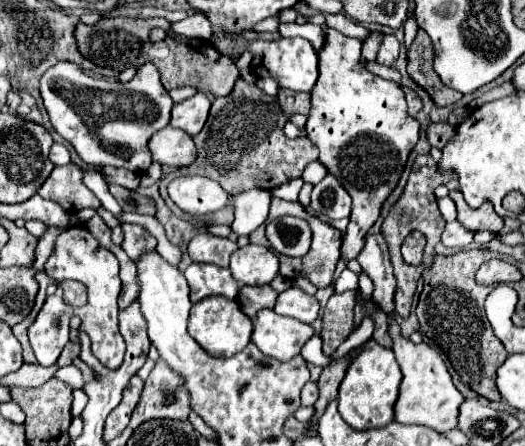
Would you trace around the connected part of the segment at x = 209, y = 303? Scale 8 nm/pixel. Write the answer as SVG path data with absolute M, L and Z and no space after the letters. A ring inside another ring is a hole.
M205 297L199 303L195 303L191 307L191 315L189 315L189 333L193 335L193 339L213 357L231 357L239 351L243 351L247 347L247 343L251 341L251 333L253 333L253 323L247 315L243 315L241 307L237 301L231 301L227 297Z

